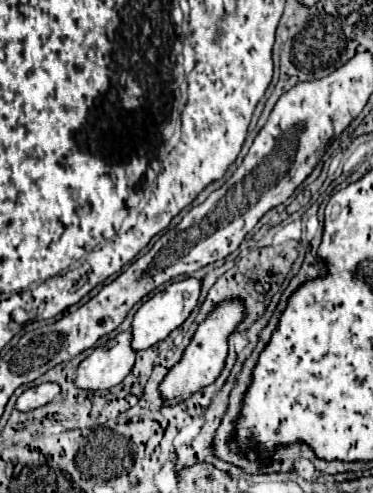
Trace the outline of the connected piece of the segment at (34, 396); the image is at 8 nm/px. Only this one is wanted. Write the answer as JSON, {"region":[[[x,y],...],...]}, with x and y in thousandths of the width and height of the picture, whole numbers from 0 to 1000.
{"region":[[[110,777],[99,785],[72,789],[51,809],[46,809],[46,830],[51,834],[83,834],[99,826],[115,826],[126,817],[137,817],[153,801],[164,797],[164,785],[153,777]]]}

